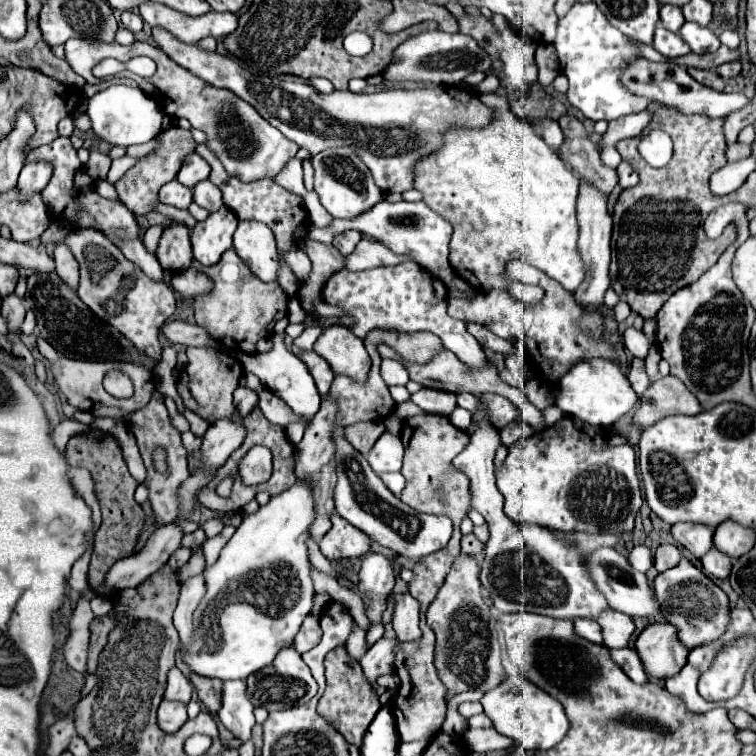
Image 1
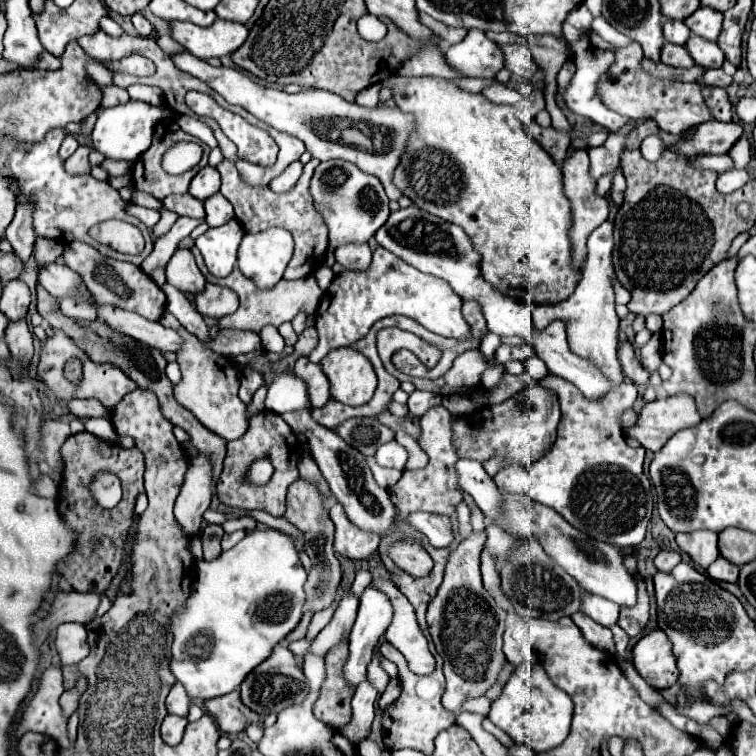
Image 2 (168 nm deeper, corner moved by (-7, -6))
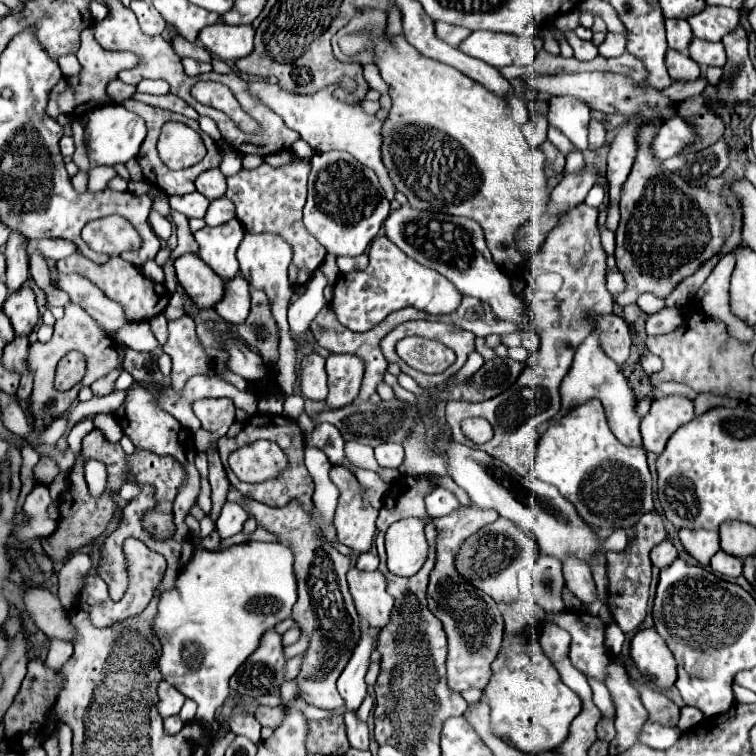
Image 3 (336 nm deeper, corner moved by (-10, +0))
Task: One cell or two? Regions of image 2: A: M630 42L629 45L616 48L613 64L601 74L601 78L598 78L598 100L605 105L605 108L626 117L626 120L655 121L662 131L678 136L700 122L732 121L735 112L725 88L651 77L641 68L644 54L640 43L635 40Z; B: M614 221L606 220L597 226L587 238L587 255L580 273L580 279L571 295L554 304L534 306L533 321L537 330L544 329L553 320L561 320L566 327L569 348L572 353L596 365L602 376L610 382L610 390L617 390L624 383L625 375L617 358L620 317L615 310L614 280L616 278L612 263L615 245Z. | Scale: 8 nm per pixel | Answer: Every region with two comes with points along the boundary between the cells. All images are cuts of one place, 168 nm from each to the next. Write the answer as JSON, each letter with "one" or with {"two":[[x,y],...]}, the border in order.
{"A":{"two":[[702,86],[701,96],[712,119]]},"B":"one"}

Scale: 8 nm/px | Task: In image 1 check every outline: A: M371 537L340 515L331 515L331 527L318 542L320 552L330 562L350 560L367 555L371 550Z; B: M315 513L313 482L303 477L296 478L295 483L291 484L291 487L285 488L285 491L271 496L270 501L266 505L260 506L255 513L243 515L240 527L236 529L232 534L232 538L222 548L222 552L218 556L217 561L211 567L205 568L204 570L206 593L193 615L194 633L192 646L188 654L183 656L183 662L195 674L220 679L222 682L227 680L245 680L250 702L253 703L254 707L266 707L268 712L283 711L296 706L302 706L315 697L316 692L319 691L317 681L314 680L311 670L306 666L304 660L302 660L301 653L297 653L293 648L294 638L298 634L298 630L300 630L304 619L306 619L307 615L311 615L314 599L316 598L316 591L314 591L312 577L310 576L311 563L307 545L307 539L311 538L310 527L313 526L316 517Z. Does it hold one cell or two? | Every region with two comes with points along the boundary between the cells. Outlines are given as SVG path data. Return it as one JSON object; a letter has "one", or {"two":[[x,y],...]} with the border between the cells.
{"A":"one","B":{"two":[[292,647],[286,646],[268,665],[254,672],[245,680]]}}

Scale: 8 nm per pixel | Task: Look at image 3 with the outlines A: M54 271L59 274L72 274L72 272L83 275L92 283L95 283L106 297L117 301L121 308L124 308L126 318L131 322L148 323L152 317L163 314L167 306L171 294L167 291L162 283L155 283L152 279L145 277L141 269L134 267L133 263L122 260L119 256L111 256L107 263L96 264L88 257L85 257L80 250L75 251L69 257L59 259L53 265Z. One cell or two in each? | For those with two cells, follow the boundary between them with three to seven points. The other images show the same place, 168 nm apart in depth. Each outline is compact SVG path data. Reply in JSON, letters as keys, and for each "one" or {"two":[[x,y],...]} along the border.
{"A":"one"}

